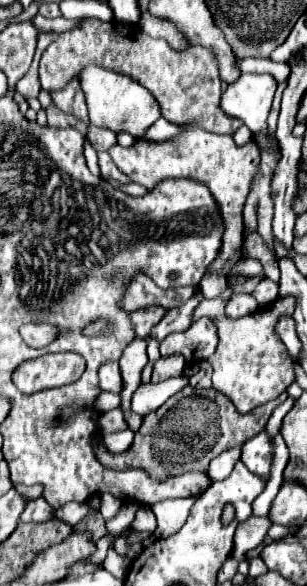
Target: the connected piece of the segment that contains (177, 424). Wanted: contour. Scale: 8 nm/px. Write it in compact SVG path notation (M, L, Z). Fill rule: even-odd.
M187 386L179 394L171 396L157 412L151 412L143 418L143 426L135 432L133 444L119 454L107 450L107 446L99 440L93 442L93 452L101 464L107 468L127 470L127 468L145 468L153 478L167 478L173 474L183 474L189 470L207 470L209 462L221 452L243 446L245 440L257 436L271 416L271 412L287 398L287 392L253 408L253 412L239 414L221 392L213 388L193 388Z

